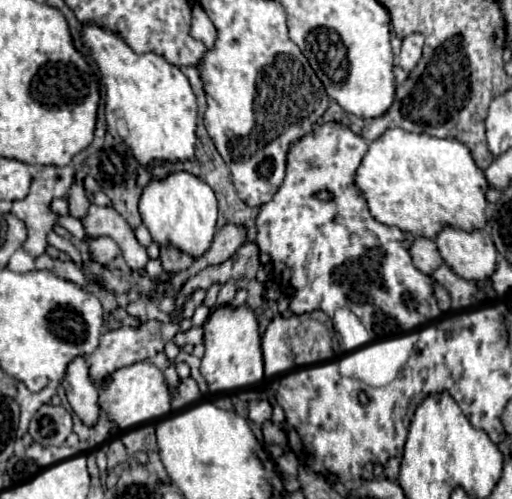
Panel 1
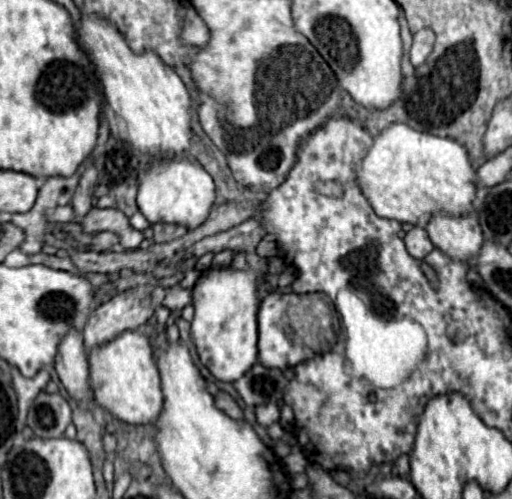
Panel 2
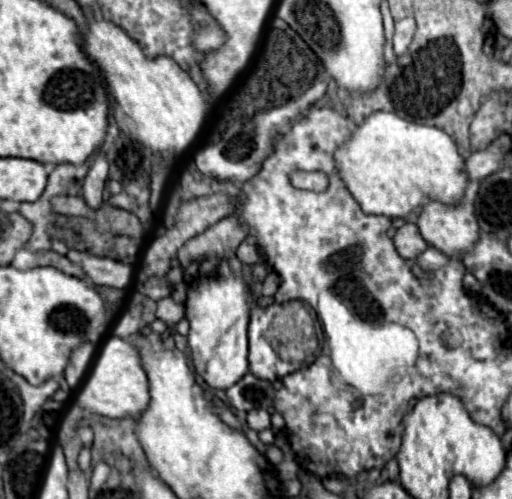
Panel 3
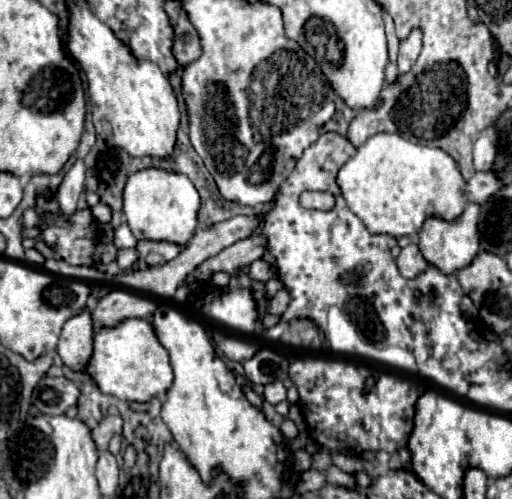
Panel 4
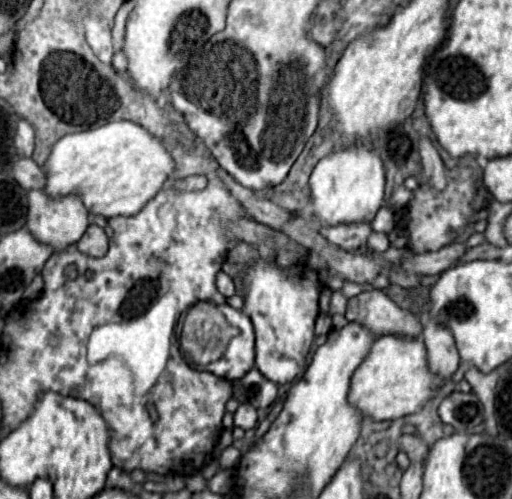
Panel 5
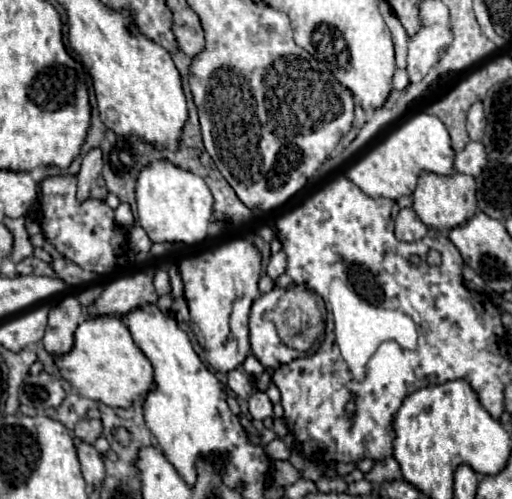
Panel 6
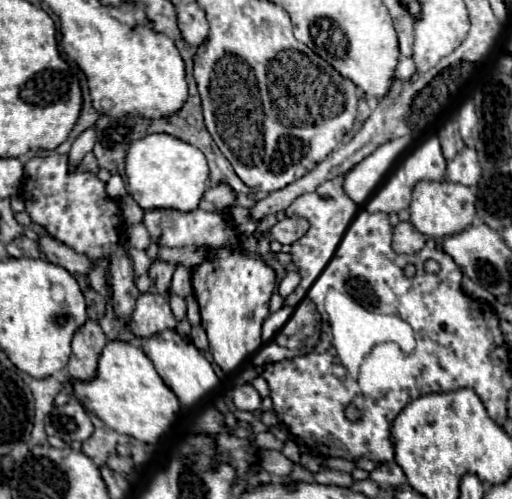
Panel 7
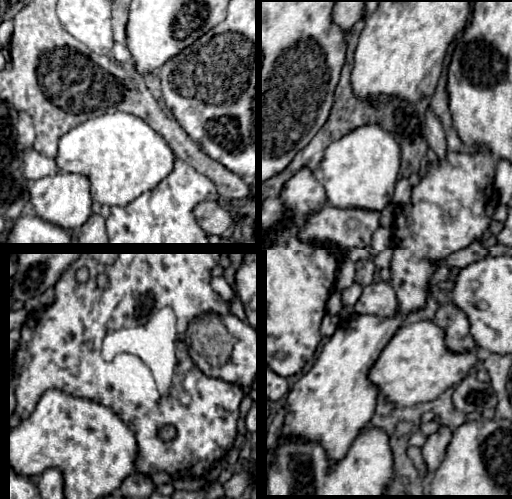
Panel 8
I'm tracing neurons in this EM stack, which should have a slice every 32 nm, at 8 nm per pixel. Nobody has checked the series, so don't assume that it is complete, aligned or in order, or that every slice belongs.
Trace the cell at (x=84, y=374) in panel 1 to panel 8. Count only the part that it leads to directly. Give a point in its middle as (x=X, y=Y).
(x=452, y=320)

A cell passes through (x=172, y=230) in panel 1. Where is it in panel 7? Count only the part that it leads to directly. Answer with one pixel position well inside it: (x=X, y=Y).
(x=165, y=172)

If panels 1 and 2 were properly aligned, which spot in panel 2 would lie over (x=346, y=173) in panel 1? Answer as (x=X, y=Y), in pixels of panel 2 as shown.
(x=354, y=169)

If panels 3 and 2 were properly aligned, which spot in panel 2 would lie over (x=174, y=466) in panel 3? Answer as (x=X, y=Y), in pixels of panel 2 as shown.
(x=186, y=470)

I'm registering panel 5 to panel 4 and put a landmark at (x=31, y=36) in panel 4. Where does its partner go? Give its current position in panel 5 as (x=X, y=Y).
(x=476, y=24)

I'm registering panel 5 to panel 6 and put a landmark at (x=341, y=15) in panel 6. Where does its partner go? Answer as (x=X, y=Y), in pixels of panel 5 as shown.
(x=179, y=0)

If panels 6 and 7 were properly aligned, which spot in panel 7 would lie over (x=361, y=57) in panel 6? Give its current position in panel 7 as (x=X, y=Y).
(x=363, y=50)

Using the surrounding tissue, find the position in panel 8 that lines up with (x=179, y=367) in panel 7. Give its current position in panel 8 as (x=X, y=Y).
(x=357, y=347)

